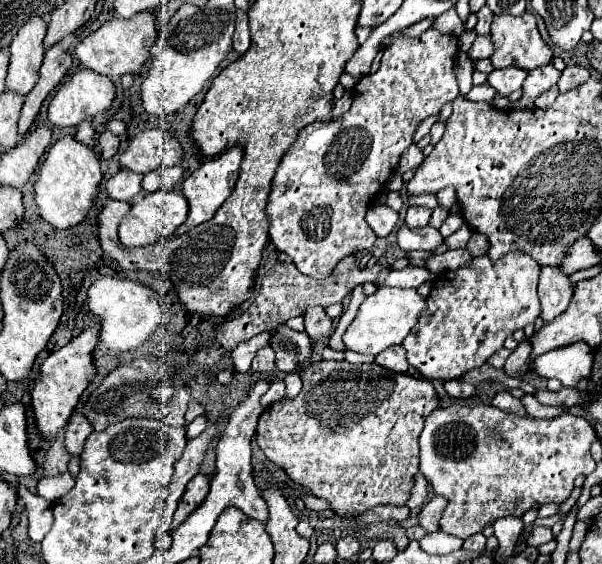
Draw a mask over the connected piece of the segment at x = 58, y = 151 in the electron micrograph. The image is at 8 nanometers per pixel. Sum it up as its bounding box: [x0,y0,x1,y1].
[34,135,102,231]

